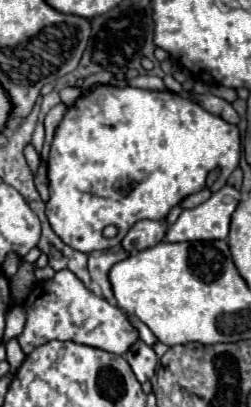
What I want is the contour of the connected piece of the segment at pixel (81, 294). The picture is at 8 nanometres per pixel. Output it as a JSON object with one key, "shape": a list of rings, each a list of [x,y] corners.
{"shape":[[[69,270],[57,272],[55,278],[47,282],[37,282],[25,300],[25,312],[27,322],[19,336],[19,344],[25,354],[49,340],[73,340],[113,354],[125,354],[139,340],[139,334],[127,314],[119,306],[111,306],[107,300],[93,296]]]}

